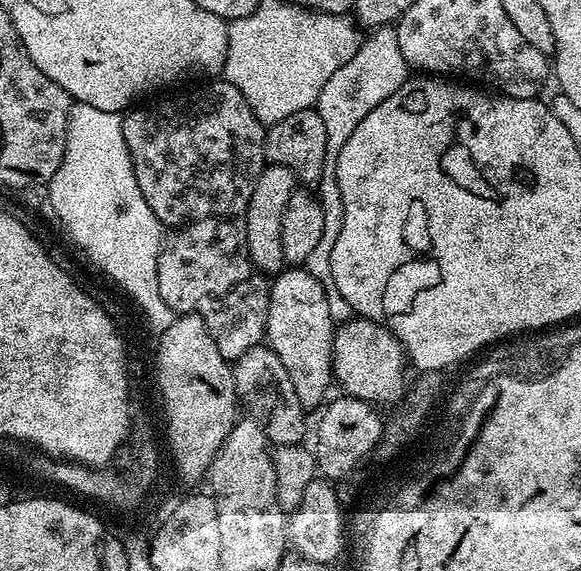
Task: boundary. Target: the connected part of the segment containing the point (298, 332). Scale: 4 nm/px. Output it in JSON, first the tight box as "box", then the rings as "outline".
{"box":[266,267,337,411],"outline":[[[287,267],[274,278],[267,299],[266,344],[280,359],[285,376],[294,384],[297,397],[307,411],[318,410],[328,400],[327,388],[333,385],[331,352],[337,321],[331,318],[327,292],[321,282],[309,275],[307,268]]]}

